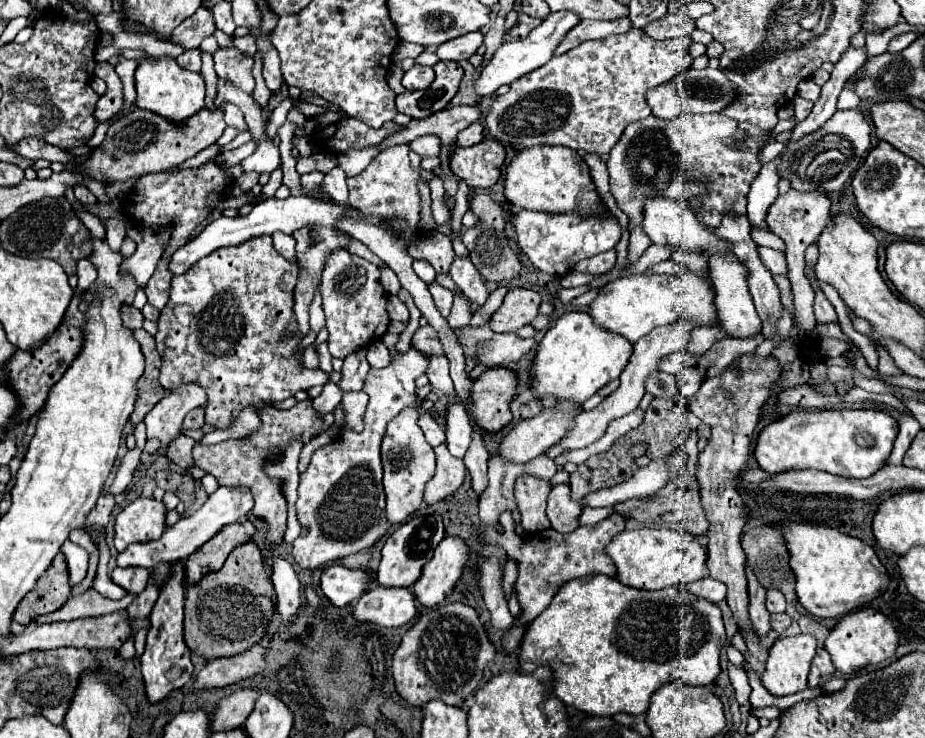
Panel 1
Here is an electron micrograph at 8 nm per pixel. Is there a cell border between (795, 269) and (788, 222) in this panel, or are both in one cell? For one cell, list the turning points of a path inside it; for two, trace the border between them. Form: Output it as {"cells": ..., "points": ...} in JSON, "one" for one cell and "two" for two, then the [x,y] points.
{"cells":"one","points":[[795,246]]}

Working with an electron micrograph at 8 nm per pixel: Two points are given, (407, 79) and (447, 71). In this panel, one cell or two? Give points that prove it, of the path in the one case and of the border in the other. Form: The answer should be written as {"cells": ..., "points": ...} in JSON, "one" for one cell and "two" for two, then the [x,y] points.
{"cells":"two","points":[[407,91],[429,89],[430,84],[434,81],[435,78],[435,72],[433,67]]}

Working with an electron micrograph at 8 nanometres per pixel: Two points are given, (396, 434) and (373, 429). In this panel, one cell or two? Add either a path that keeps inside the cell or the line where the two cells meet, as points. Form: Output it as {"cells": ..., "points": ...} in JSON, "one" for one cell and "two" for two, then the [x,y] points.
{"cells":"two","points":[[386,513],[381,445],[390,420],[407,407],[420,406]]}

